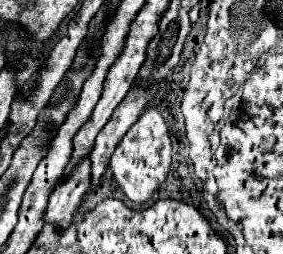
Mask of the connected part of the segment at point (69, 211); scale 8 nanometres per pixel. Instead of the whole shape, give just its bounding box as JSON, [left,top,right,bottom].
[44,158,90,224]

